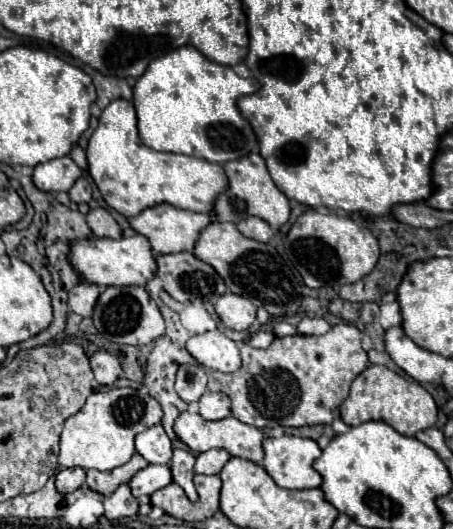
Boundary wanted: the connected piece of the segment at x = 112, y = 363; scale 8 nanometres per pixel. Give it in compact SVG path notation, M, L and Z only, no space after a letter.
M96 352L92 358L90 358L90 366L92 366L92 372L94 372L94 378L100 386L112 386L120 374L122 374L122 366L120 366L120 360L110 354L110 352Z

